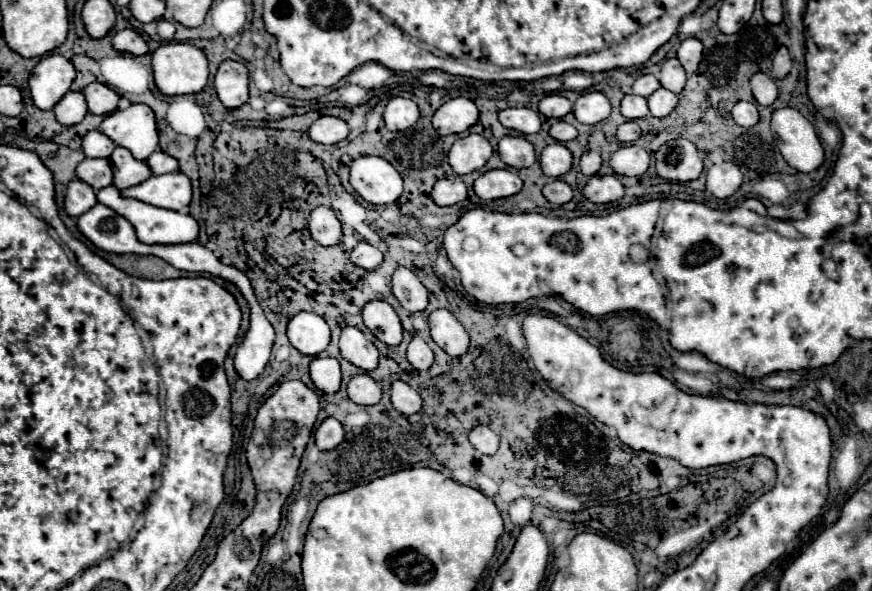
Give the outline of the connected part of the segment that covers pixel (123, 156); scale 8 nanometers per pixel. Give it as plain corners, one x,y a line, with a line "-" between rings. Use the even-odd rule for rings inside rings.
116,147
110,155
112,171
114,171
114,185
118,189
126,189
146,181
152,175
152,169
146,161
138,161
126,147

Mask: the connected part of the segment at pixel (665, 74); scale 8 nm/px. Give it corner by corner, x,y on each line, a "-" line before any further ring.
676,57
672,59
666,59
662,69
660,69
660,83
664,89
672,91
672,93
680,93
684,89
684,83
686,83
686,71
684,67
680,65
680,61

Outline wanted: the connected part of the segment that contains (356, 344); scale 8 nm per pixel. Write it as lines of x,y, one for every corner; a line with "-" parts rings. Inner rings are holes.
344,327
340,335
340,353
352,365
362,371
372,371
378,367
378,349
366,339
366,335
356,327

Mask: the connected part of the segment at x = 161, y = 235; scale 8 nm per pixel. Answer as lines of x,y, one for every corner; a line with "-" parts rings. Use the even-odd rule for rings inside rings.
108,185
104,189
100,189
96,193
98,201
108,205
110,209
114,209
116,213
120,213
122,217
126,217
134,229
136,229
136,235
142,243
162,243
162,245
176,245
176,243
192,243
198,239
198,223
192,215
184,215
184,213
178,213
178,211
170,211
170,209
160,209
160,207
154,207
154,205
148,205
148,203
142,203
138,199
130,199
130,197
122,197
120,191
114,187
114,185

